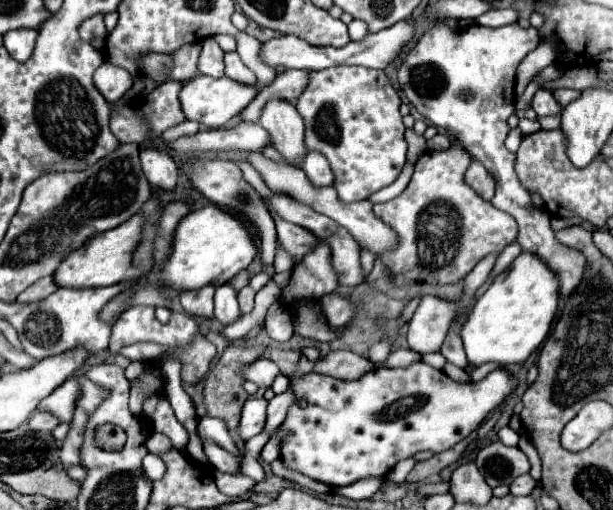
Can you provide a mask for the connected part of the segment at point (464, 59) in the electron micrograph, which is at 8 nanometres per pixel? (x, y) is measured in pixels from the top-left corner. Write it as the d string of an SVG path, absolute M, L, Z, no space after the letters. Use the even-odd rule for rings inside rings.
M434 23L418 41L418 45L414 45L414 49L410 51L410 55L404 59L404 63L400 65L398 71L398 81L402 91L406 93L406 97L410 99L410 103L418 109L420 115L426 117L426 121L430 121L436 127L446 129L454 139L462 141L464 149L476 157L478 161L484 163L484 167L492 173L492 177L496 179L496 195L492 197L492 205L500 211L510 213L512 217L516 217L516 223L520 227L518 233L518 243L522 245L522 251L530 251L536 255L542 255L542 259L554 267L560 275L560 293L562 297L570 297L576 287L582 281L582 273L586 267L584 255L578 249L566 247L562 245L556 237L554 231L550 227L550 217L546 211L536 209L530 201L530 193L522 187L522 183L518 181L518 175L514 171L514 161L516 155L510 153L504 147L504 139L510 131L506 119L514 113L514 104L512 103L512 81L516 79L516 71L518 65L522 63L522 59L534 50L540 42L539 32L534 27L530 29L522 29L518 23L512 25L502 25L502 27L480 27L480 25L472 25L466 31L458 31L456 35L450 31L450 27L446 23ZM470 91L474 95L472 101L464 101L462 93Z

